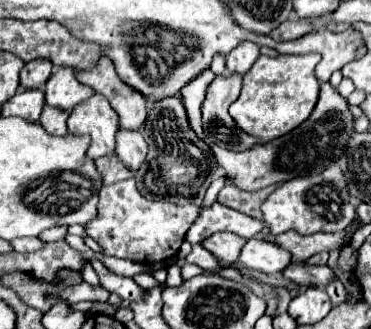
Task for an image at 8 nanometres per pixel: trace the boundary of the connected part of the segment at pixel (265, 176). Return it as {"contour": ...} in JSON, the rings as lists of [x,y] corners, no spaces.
{"contour":[[[325,82],[325,84],[321,84],[321,94],[319,94],[319,102],[317,102],[315,110],[293,132],[289,132],[269,144],[255,146],[243,154],[223,150],[215,144],[209,144],[209,148],[215,156],[215,162],[225,170],[225,176],[229,178],[229,182],[233,186],[237,186],[239,190],[253,192],[253,190],[261,190],[265,186],[279,184],[279,182],[285,182],[285,180],[291,180],[297,176],[317,174],[317,168],[337,162],[337,158],[343,154],[345,144],[351,134],[353,134],[353,116],[349,112],[347,100],[329,82]]]}

